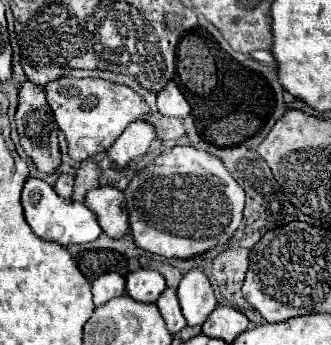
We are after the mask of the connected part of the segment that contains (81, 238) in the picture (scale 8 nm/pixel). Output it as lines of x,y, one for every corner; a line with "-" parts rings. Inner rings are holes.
27,178
25,186
23,186
23,210
25,210
25,218
31,226
31,230
47,242
57,242
61,246
69,246
69,244
83,244
83,242
91,242
95,240
103,230
97,224
97,218
93,212
89,212
89,208
81,202
73,202
73,200
65,200
61,196
57,196
57,192
53,190
53,186
49,186
45,180
39,178

